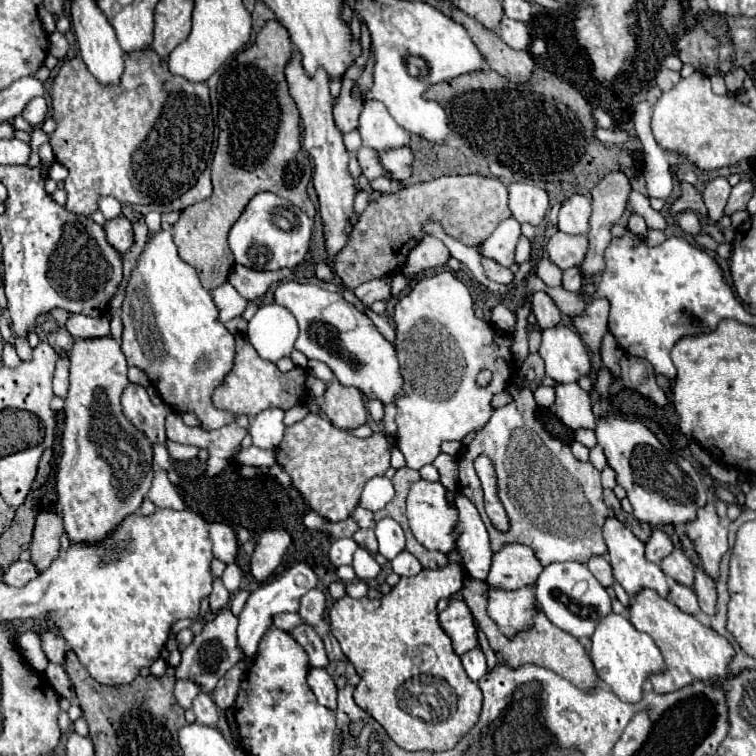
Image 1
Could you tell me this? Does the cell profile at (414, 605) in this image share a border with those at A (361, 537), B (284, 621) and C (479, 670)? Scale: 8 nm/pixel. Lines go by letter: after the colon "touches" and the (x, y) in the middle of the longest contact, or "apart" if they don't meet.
A: apart
B: apart
C: touches (465, 671)

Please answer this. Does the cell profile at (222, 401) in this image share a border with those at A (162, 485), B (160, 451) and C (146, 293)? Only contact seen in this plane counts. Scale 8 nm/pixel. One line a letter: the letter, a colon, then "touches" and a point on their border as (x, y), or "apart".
A: apart
B: apart
C: touches (223, 381)

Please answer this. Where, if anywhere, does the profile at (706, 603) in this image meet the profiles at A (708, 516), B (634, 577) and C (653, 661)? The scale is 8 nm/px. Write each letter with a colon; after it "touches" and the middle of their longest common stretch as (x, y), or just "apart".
A: touches (705, 573)
B: apart
C: apart

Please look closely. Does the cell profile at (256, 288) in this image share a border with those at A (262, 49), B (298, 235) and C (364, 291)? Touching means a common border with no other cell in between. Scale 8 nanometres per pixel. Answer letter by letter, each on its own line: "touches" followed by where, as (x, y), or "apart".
A: touches (230, 272)
B: touches (264, 270)
C: apart

